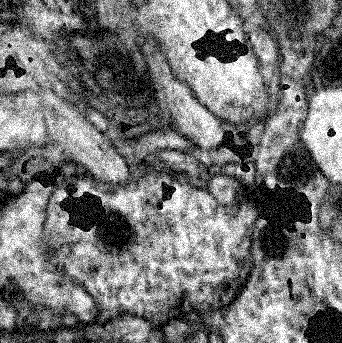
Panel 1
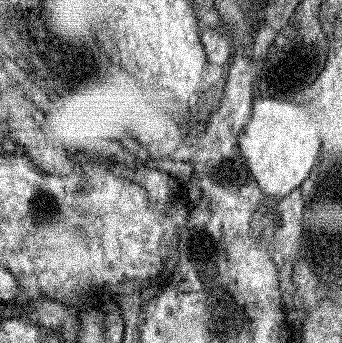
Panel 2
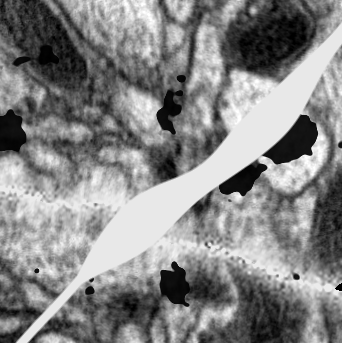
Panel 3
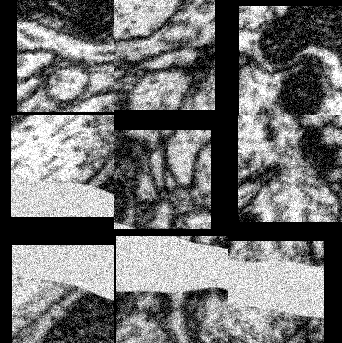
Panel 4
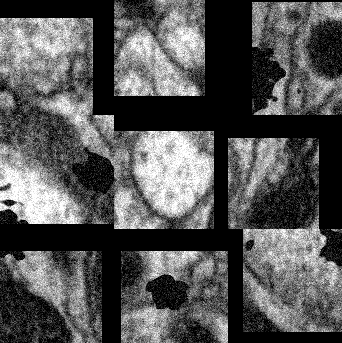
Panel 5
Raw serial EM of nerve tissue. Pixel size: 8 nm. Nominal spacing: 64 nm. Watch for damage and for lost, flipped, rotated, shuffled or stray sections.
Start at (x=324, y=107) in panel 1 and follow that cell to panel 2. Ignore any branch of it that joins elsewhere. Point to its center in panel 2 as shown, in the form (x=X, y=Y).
(x=280, y=147)

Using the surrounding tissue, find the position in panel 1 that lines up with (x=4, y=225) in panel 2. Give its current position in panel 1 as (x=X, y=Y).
(x=76, y=248)

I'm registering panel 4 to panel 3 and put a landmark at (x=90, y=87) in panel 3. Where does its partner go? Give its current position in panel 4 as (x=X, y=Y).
(x=122, y=184)

